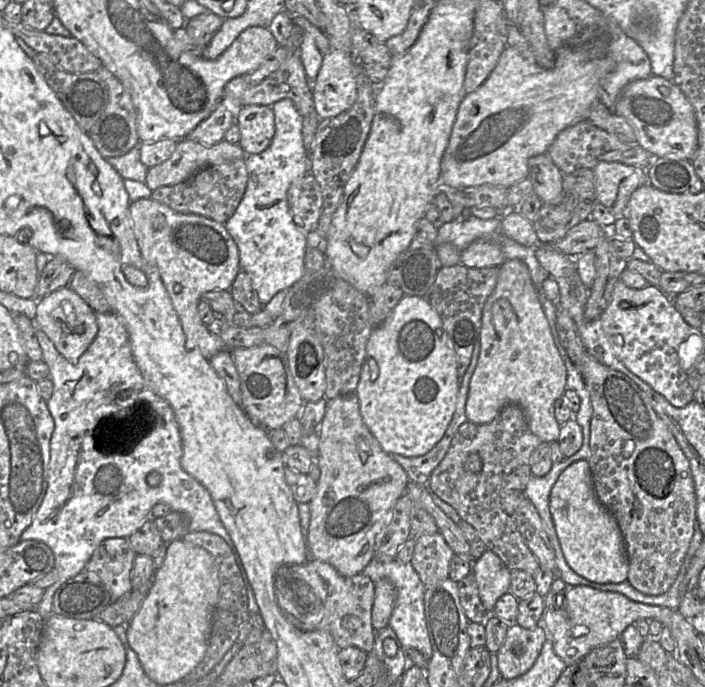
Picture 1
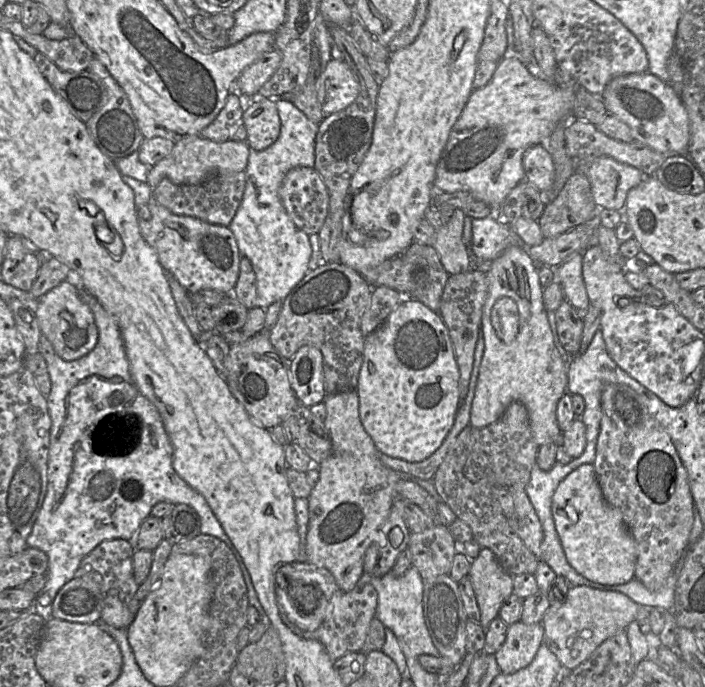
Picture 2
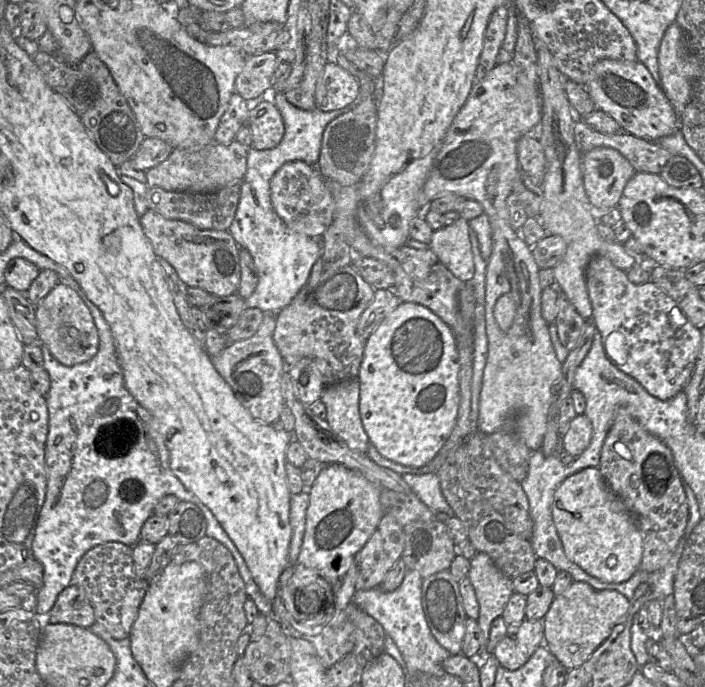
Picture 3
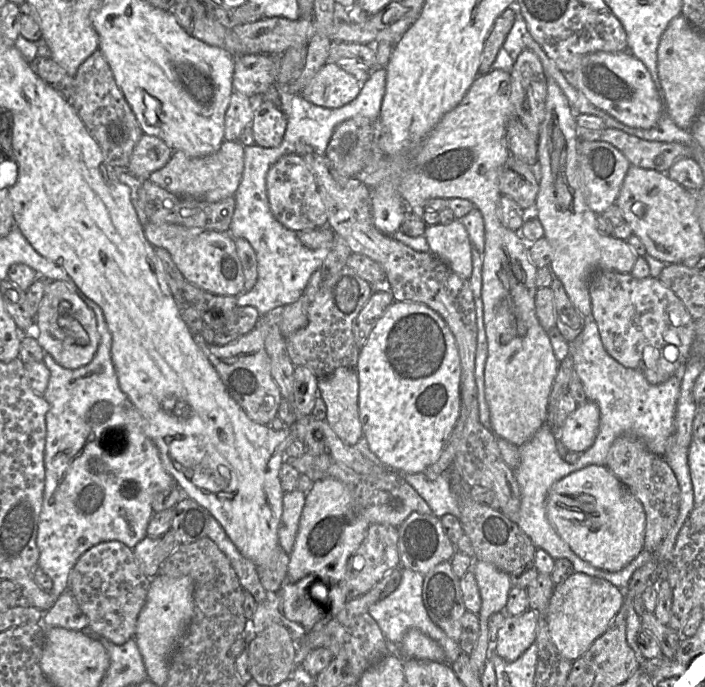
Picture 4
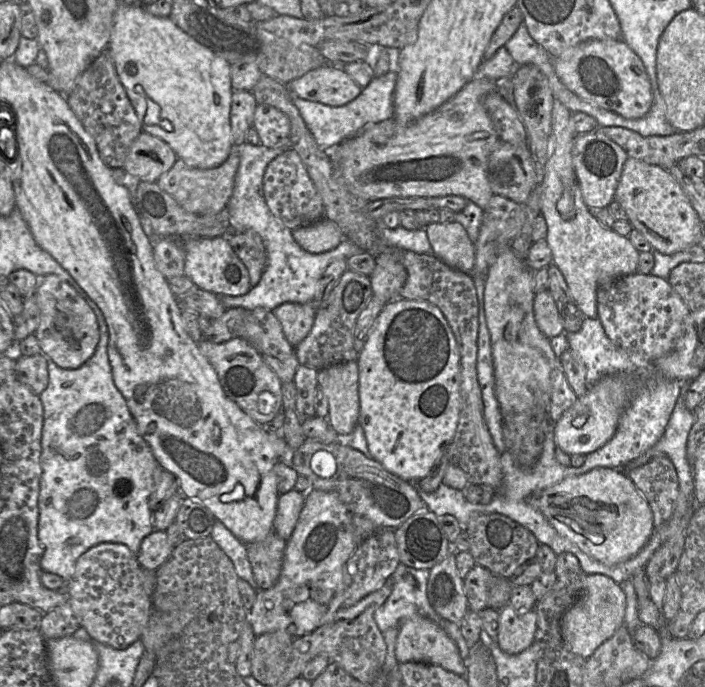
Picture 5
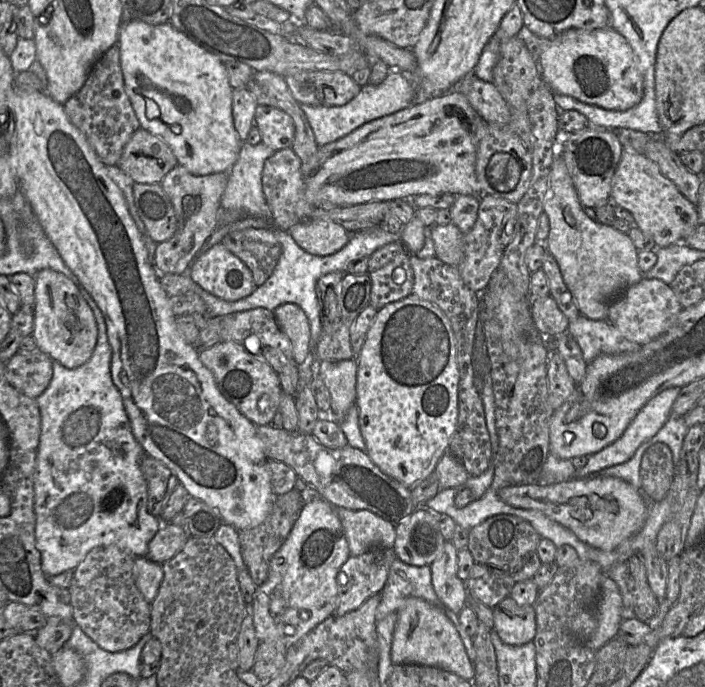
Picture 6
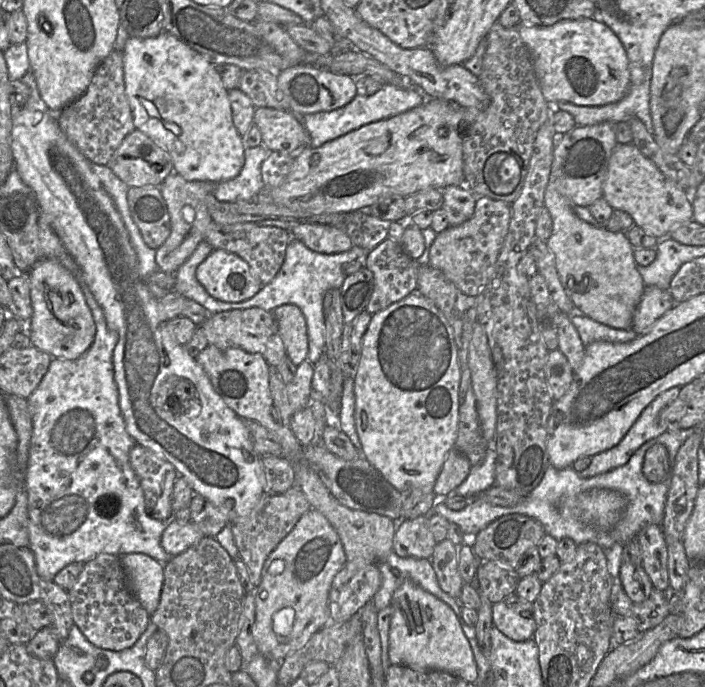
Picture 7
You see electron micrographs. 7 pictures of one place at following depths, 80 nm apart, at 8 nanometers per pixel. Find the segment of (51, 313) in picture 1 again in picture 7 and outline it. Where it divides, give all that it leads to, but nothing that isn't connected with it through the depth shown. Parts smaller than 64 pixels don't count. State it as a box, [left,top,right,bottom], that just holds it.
[26,259,96,360]

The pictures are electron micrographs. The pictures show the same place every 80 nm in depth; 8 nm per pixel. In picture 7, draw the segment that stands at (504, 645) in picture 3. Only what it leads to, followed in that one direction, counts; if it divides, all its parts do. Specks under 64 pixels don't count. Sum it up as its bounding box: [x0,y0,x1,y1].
[492,593,536,641]

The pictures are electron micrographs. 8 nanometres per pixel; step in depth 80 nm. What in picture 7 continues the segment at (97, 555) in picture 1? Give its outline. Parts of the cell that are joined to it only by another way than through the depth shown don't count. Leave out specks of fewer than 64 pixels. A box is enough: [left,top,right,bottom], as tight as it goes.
[68,553,151,651]

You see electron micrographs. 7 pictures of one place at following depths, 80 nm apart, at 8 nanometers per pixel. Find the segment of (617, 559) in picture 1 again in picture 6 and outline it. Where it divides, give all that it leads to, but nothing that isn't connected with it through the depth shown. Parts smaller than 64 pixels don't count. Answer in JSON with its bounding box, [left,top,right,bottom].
[498,477,647,551]

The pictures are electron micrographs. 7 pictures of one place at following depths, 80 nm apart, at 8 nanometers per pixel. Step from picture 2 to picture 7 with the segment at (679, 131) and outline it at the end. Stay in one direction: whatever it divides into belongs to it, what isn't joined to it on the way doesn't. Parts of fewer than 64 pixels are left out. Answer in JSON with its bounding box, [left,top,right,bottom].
[518,17,630,106]

